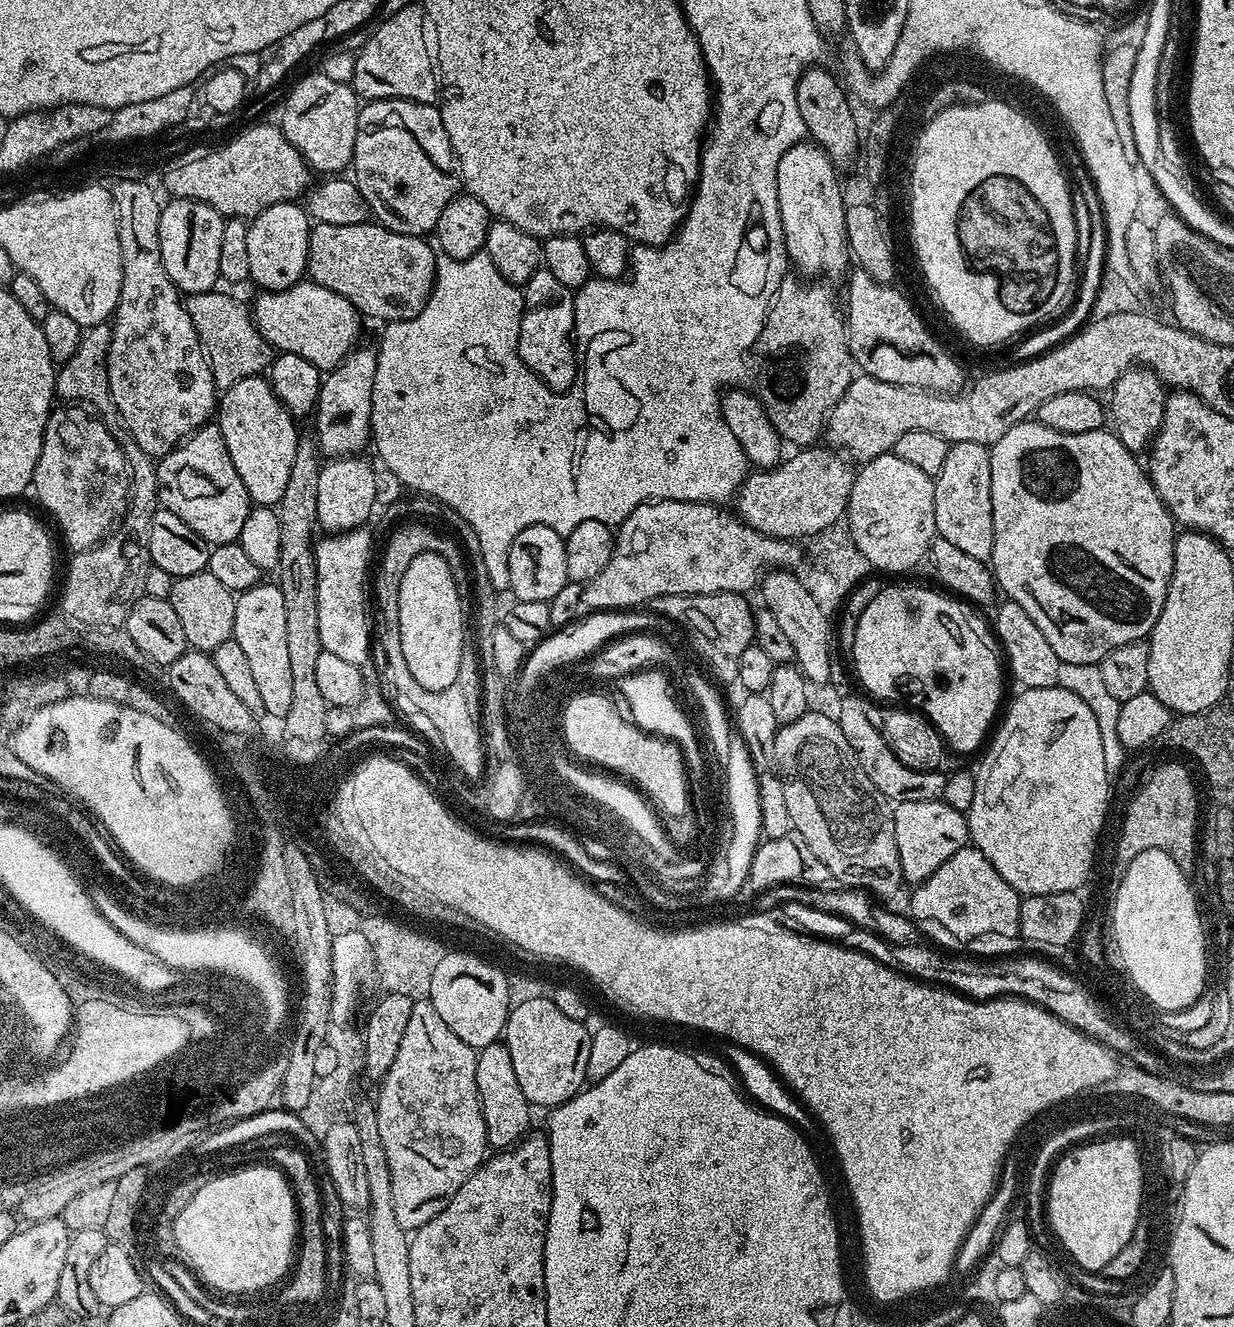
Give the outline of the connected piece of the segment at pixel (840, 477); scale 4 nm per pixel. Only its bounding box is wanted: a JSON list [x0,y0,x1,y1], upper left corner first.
[734,447,854,542]

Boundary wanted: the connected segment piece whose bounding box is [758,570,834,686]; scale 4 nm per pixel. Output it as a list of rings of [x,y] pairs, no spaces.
[[[773,570],[763,573],[758,585],[758,593],[762,599],[763,607],[774,614],[778,626],[786,633],[790,642],[792,660],[795,667],[804,675],[809,685],[824,684],[832,676],[832,648],[834,652],[834,636],[828,632],[829,613],[819,609],[818,603],[814,602],[807,593],[805,581],[792,570]]]

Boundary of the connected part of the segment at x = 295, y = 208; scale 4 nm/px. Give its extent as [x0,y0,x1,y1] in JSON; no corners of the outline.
[246,203,310,292]

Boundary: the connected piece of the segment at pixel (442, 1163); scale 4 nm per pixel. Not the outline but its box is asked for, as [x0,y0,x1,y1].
[375,998,490,1230]

